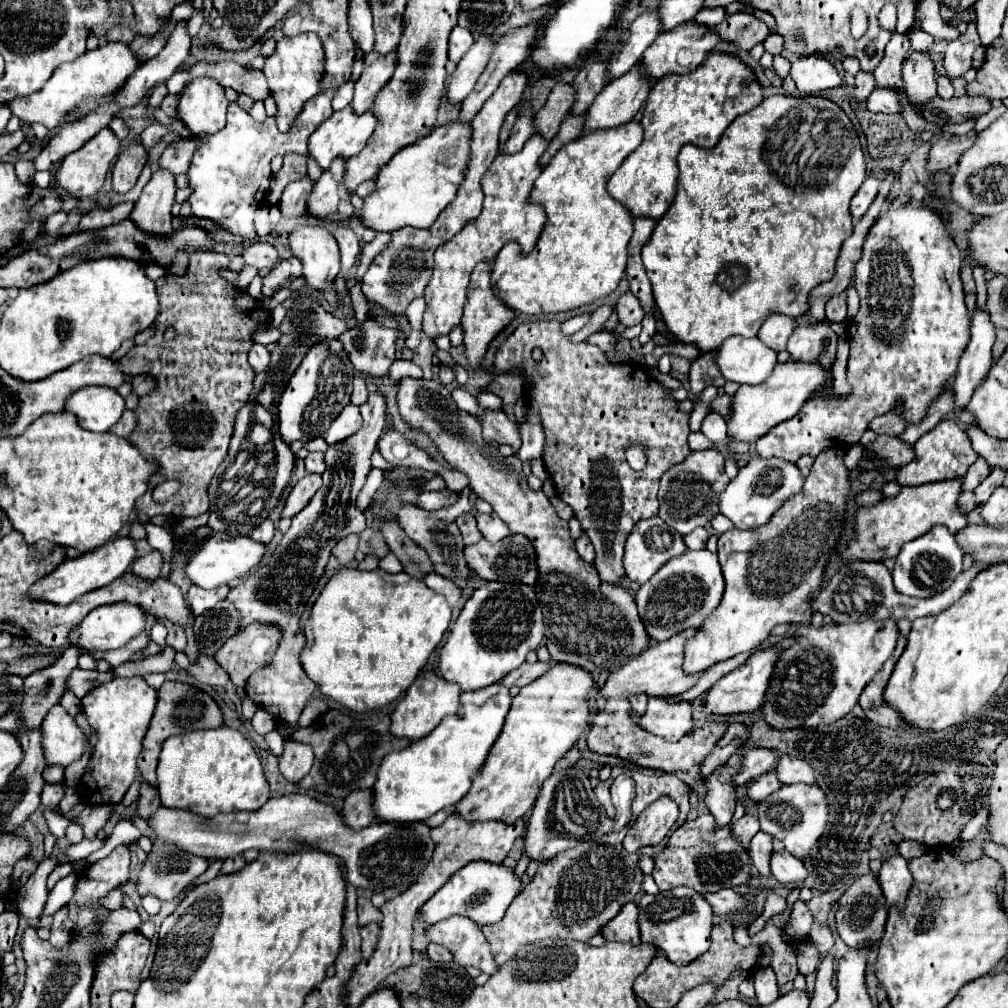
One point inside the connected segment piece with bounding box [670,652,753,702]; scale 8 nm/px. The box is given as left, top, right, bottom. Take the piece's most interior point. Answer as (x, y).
(712, 675)

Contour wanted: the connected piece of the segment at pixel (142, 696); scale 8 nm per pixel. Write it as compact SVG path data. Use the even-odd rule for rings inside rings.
M117 677L109 683L95 687L81 701L81 713L87 717L91 729L97 733L95 753L87 765L87 779L93 779L95 791L83 789L87 797L97 797L99 803L117 805L123 801L131 783L137 779L137 755L141 753L141 741L147 733L149 721L157 705L157 691L149 687L141 677Z

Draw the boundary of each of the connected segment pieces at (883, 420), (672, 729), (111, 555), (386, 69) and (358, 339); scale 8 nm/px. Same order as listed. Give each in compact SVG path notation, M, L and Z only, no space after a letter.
M897 413L877 417L869 423L869 429L875 431L877 435L895 435L895 437L899 437L905 431L905 427L907 427L905 421Z
M651 697L639 725L653 735L679 741L683 735L687 735L687 731L693 729L691 703L669 703L667 697Z
M129 537L115 539L95 551L89 551L89 553L73 559L73 561L63 561L55 571L51 571L51 575L45 575L43 579L35 581L31 591L27 591L27 597L35 599L35 601L55 603L55 605L69 605L77 597L81 597L93 589L105 587L111 581L115 581L117 577L121 577L133 563L133 559L135 559L135 541Z
M375 51L363 57L361 77L355 81L355 97L351 101L351 109L357 113L369 111L375 95L383 89L383 85L391 79L395 71L395 53L375 55Z
M369 319L363 327L349 329L337 339L343 343L343 349L355 369L371 377L383 377L395 361L397 333L397 329L379 327L373 319Z

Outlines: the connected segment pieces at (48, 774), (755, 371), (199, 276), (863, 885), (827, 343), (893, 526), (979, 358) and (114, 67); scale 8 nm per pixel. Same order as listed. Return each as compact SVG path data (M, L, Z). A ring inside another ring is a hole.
M47 765L43 769L43 779L45 779L45 783L61 783L63 781L63 773L65 773L65 767Z
M733 335L719 345L715 363L727 381L757 385L771 375L777 365L777 353L757 337L745 339Z
M211 249L193 251L183 277L169 273L157 279L155 287L161 307L153 325L155 333L143 345L133 345L123 357L119 357L119 363L123 363L123 371L127 371L127 375L151 375L157 381L157 389L149 395L143 395L137 403L135 409L137 427L129 437L129 443L133 443L147 461L155 459L159 463L155 477L151 475L149 479L147 493L141 495L135 505L139 513L145 513L149 517L153 515L197 517L209 509L207 487L213 479L213 473L227 455L229 439L233 435L235 415L245 405L253 389L255 371L251 371L251 365L247 363L247 351L253 345L251 339L253 333L267 327L269 317L257 299L253 299L249 293L233 287L223 277L219 277L217 269L227 267L227 263L229 257L223 253ZM169 327L175 331L175 337L171 341L165 341L163 335ZM167 479L177 479L181 487L165 503L155 503L153 489Z
M867 873L863 877L859 877L839 899L839 909L837 909L837 933L839 937L845 941L845 945L849 947L867 947L867 943L871 941L871 945L879 943L883 931L885 931L885 921L887 921L887 901L883 899L883 889L879 887L879 881L873 873Z
M805 325L803 331L795 331L787 343L787 351L795 361L823 363L823 367L833 367L837 357L837 335L823 325Z
M961 479L937 481L919 487L901 487L895 497L887 497L877 505L859 507L853 515L855 537L849 541L847 549L839 553L841 561L885 561L895 559L905 543L927 533L933 525L943 523L953 533L967 527L967 515L959 511L957 497L961 495Z
M975 309L975 313L971 315L971 341L959 361L957 375L951 383L955 411L965 411L967 403L971 401L971 395L975 393L975 387L979 387L979 383L983 383L983 379L987 377L987 371L993 363L993 341L995 331L989 321L989 315L985 311Z
M107 43L107 45L101 45L93 51L87 51L83 53L81 57L77 57L75 61L69 61L69 63L63 63L55 69L55 73L51 75L51 79L41 87L41 91L35 91L35 95L25 95L25 97L19 97L19 99L13 99L11 103L7 103L7 107L11 109L13 115L17 115L21 121L27 121L27 123L43 123L47 129L53 129L57 127L67 113L71 111L79 111L83 109L85 105L101 105L103 101L111 99L125 83L125 79L139 67L139 61L133 57L131 49L125 45L125 43Z

